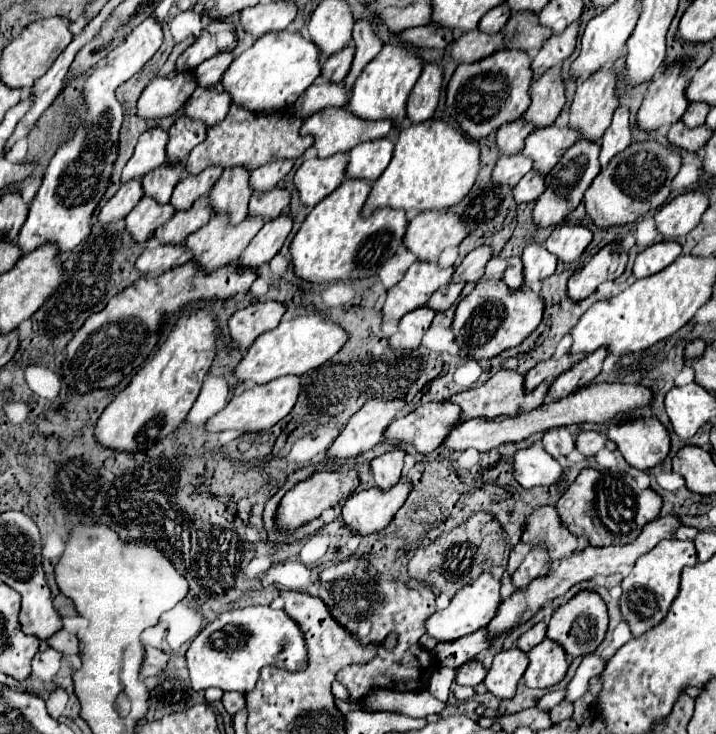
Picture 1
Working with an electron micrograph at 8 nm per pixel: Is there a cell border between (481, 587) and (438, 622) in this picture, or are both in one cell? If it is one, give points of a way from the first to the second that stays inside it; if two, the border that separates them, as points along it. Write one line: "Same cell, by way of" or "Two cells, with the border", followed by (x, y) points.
Same cell, by way of (466, 614)

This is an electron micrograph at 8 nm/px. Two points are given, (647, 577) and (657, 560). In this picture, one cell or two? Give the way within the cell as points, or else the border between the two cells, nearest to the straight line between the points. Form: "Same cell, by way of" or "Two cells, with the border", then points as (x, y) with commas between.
Same cell, by way of (646, 567)

